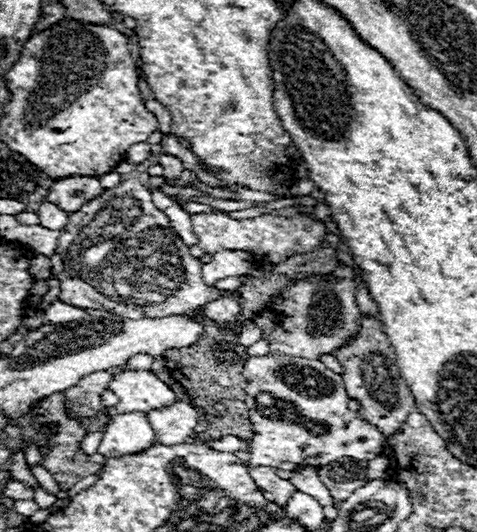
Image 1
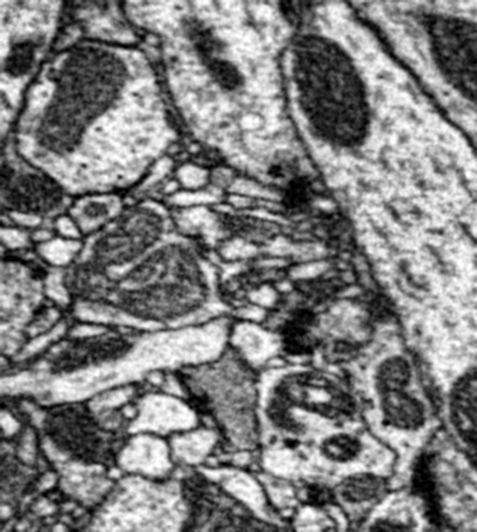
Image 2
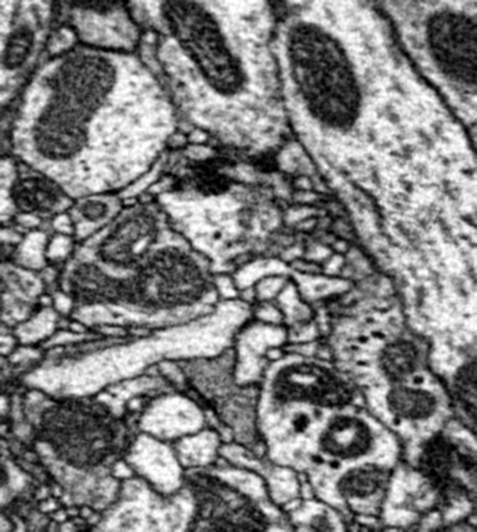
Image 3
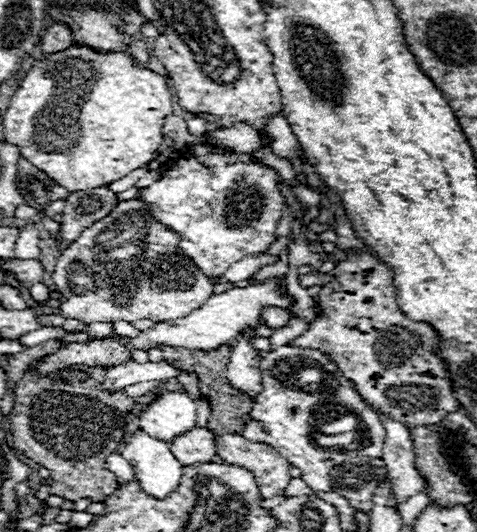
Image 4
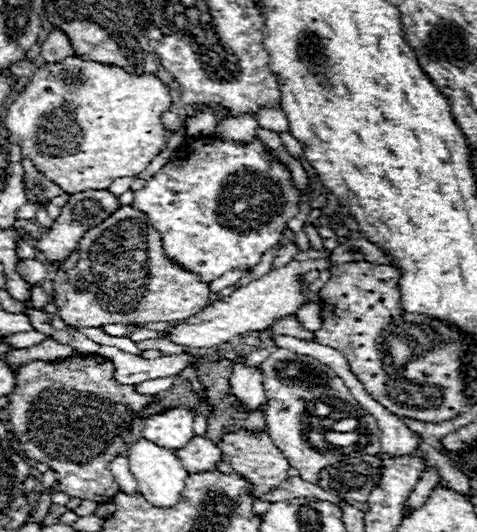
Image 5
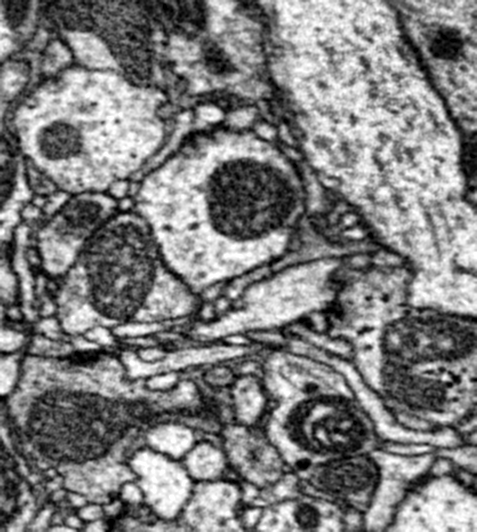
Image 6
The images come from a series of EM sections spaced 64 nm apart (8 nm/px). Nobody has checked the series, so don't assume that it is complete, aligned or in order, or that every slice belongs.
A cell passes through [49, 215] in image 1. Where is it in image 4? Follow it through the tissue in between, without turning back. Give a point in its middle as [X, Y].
[55, 211]

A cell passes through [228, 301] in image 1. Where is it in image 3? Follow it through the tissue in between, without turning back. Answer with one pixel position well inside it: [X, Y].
[256, 339]

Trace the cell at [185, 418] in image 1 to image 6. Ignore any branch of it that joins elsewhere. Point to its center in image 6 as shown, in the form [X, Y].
[204, 464]

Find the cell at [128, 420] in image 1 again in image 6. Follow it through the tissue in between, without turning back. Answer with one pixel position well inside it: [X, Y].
[167, 487]

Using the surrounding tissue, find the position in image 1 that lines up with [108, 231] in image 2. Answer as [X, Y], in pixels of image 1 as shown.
[89, 217]

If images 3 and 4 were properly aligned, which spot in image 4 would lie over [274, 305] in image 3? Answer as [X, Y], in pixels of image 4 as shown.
[268, 297]

